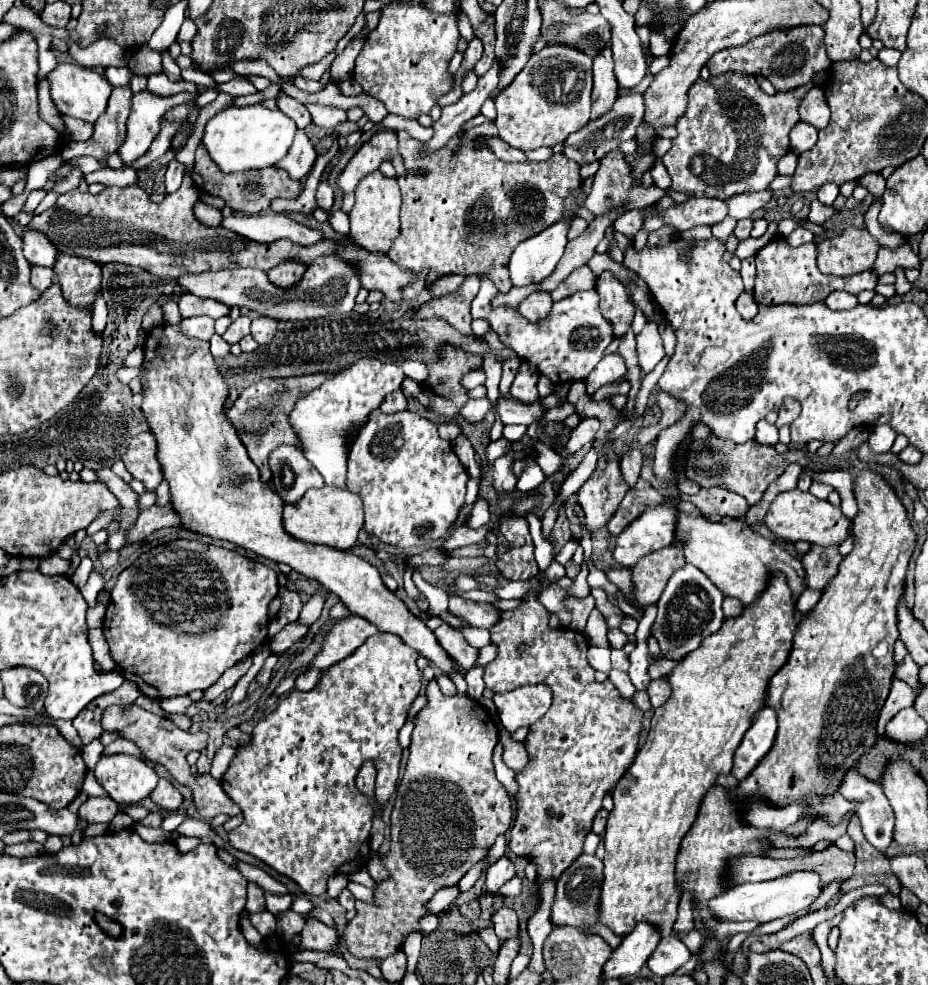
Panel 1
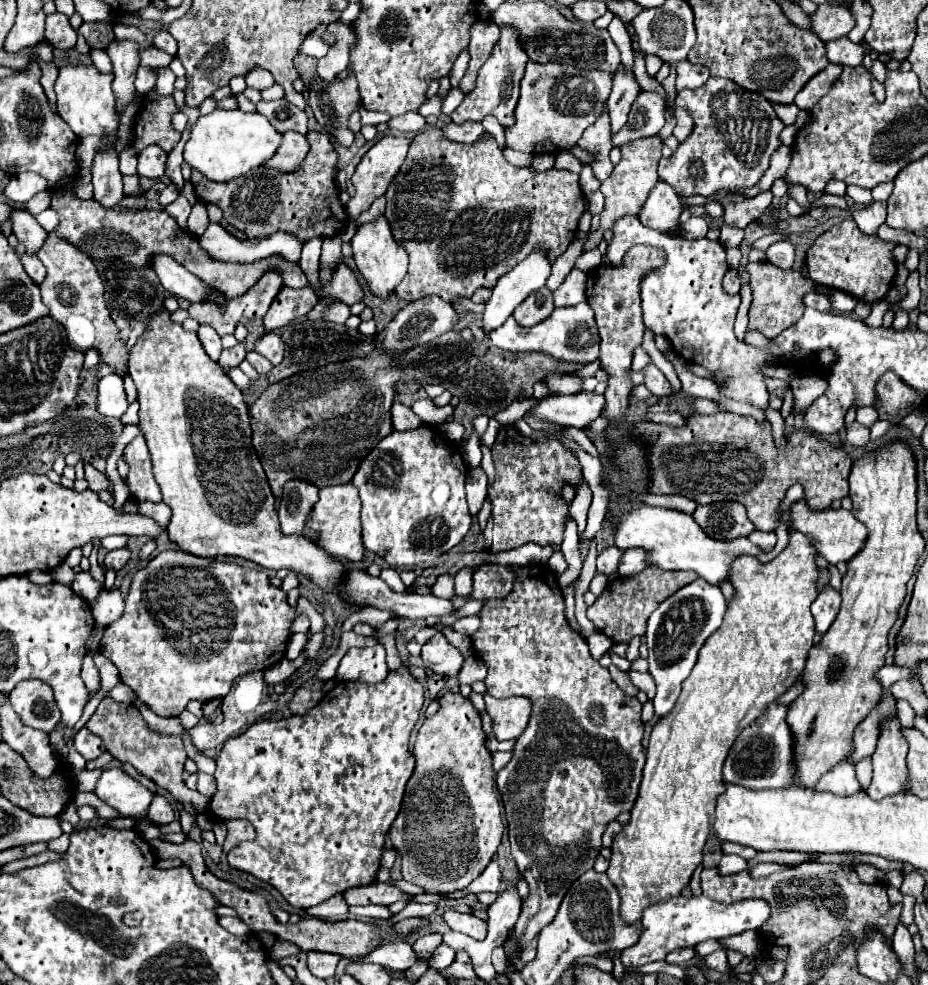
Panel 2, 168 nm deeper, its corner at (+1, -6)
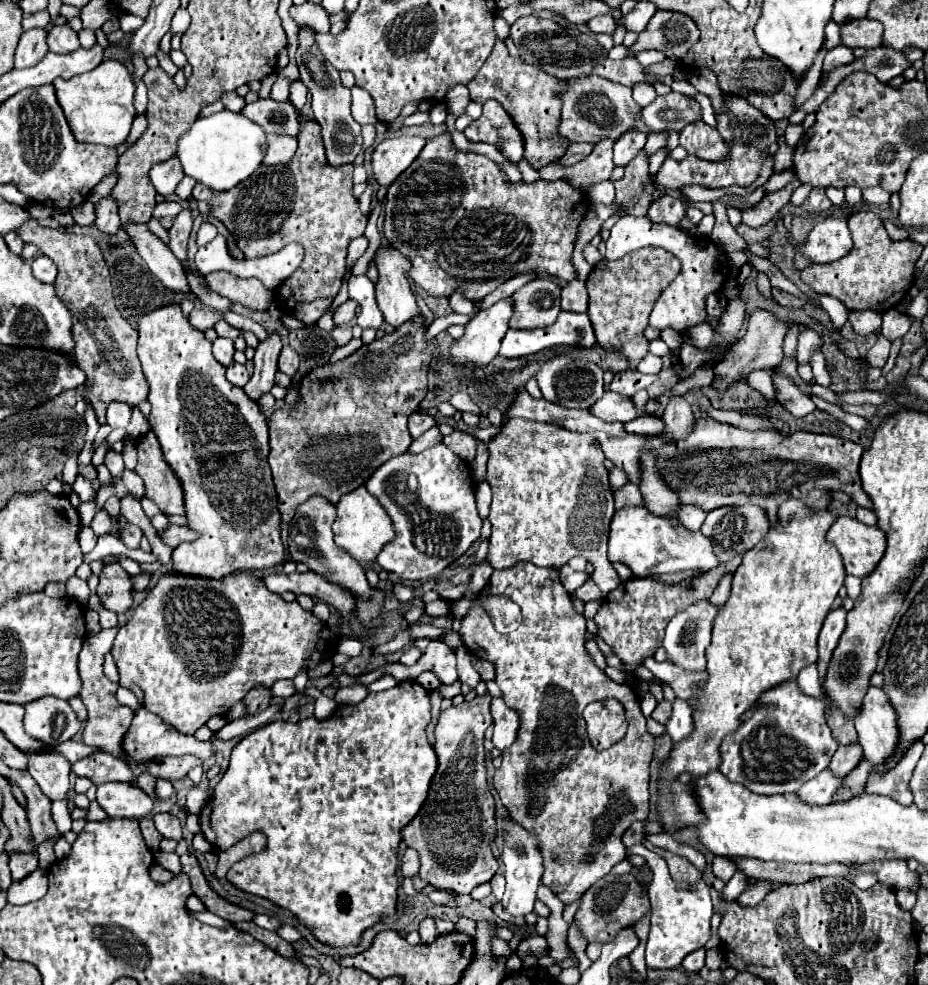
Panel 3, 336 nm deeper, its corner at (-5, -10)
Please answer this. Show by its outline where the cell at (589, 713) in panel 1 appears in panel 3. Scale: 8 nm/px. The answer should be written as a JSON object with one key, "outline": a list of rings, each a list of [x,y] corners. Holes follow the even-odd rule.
{"outline":[[[518,562],[512,568],[494,570],[490,582],[484,586],[484,592],[506,594],[522,608],[522,624],[512,634],[498,634],[490,616],[482,608],[472,608],[472,612],[464,616],[460,628],[470,654],[494,664],[494,682],[500,686],[504,702],[518,710],[522,718],[526,718],[526,722],[520,724],[516,744],[502,752],[502,766],[494,774],[494,786],[502,804],[508,808],[510,818],[538,840],[538,848],[544,858],[542,884],[550,888],[564,906],[568,906],[626,858],[626,848],[620,840],[624,830],[632,822],[648,818],[648,782],[650,760],[654,754],[654,736],[646,730],[646,718],[640,710],[640,700],[636,698],[634,690],[626,684],[610,680],[588,654],[584,646],[586,620],[572,608],[558,570],[540,568],[530,562]],[[604,698],[616,698],[622,702],[626,708],[628,732],[610,748],[596,750],[588,740],[582,710],[590,702]]]}

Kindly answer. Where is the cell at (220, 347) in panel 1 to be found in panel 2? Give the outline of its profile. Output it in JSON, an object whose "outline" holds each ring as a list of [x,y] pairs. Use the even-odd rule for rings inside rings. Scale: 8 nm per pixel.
{"outline":[[[234,368],[230,372],[226,372],[230,376],[230,380],[240,388],[240,390],[248,390],[250,388],[250,378],[240,370],[240,368]]]}

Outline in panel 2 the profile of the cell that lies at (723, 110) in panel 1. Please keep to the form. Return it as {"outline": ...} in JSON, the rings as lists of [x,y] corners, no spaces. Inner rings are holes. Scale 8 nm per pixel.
{"outline":[[[708,78],[706,84],[696,90],[680,90],[676,96],[676,106],[686,108],[692,114],[694,130],[670,158],[660,160],[658,176],[662,182],[670,184],[678,192],[678,196],[712,196],[716,190],[722,188],[750,188],[764,176],[770,166],[770,156],[780,146],[778,136],[784,128],[772,104],[764,96],[756,92],[746,92],[726,78]]]}

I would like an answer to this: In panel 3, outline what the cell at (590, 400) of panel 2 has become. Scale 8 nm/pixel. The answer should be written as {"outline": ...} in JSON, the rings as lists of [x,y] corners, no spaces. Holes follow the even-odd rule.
{"outline":[[[606,390],[604,396],[588,408],[588,412],[604,422],[630,422],[632,418],[638,416],[628,396],[622,396],[610,390]]]}

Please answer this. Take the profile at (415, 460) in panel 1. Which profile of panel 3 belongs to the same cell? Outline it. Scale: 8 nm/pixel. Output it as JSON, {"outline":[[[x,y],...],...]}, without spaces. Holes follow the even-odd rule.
{"outline":[[[444,444],[420,454],[404,452],[384,462],[366,480],[366,490],[380,500],[394,526],[394,540],[384,544],[376,562],[402,580],[438,576],[480,538],[482,518],[476,510],[474,480],[468,462]]]}

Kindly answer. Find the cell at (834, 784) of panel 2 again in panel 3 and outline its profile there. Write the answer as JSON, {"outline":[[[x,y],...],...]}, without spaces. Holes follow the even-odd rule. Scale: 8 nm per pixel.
{"outline":[[[826,768],[816,778],[808,780],[808,784],[804,784],[804,788],[800,788],[798,796],[808,804],[822,806],[822,804],[830,804],[830,800],[834,800],[834,796],[838,794],[838,790],[842,786],[844,786],[844,778],[836,776],[830,768]]]}

